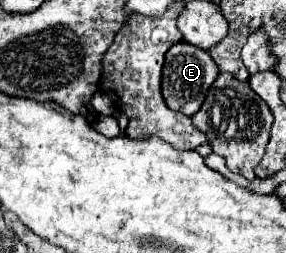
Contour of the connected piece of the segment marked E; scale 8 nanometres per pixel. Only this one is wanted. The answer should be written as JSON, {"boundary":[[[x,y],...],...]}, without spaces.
{"boundary":[[[178,42],[166,52],[166,62],[162,70],[162,96],[166,98],[166,104],[172,110],[182,110],[182,114],[194,116],[200,110],[206,92],[216,80],[216,76],[218,76],[218,66],[214,66],[214,60],[206,50],[190,46],[186,42]]]}

